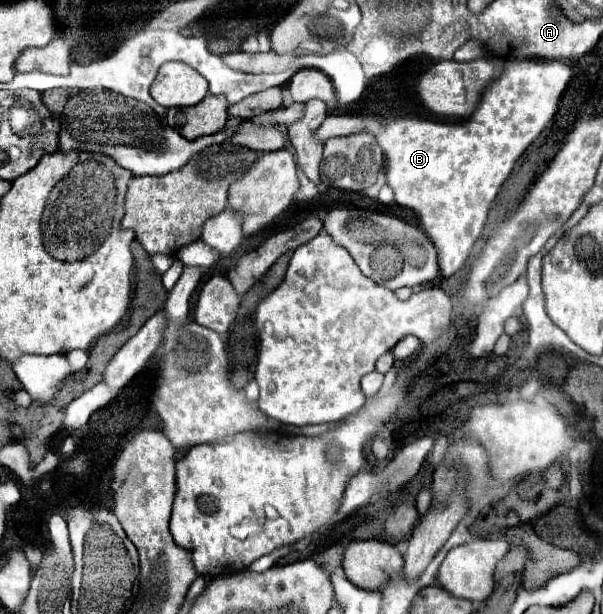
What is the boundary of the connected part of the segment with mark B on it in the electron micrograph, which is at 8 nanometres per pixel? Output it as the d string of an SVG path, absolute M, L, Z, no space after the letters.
M510 58L504 64L504 72L494 78L482 92L476 110L470 118L462 122L432 122L420 118L400 118L400 120L378 120L366 116L338 116L330 114L318 128L318 138L326 142L332 136L346 136L358 130L366 130L370 122L370 132L378 138L382 152L386 156L386 178L388 186L394 190L394 200L400 206L412 208L420 216L420 226L426 230L428 238L438 250L438 264L444 278L454 276L466 262L474 242L486 224L490 204L494 202L500 186L510 176L516 160L522 152L540 136L558 110L558 102L566 84L572 76L572 68L564 60L516 60Z

